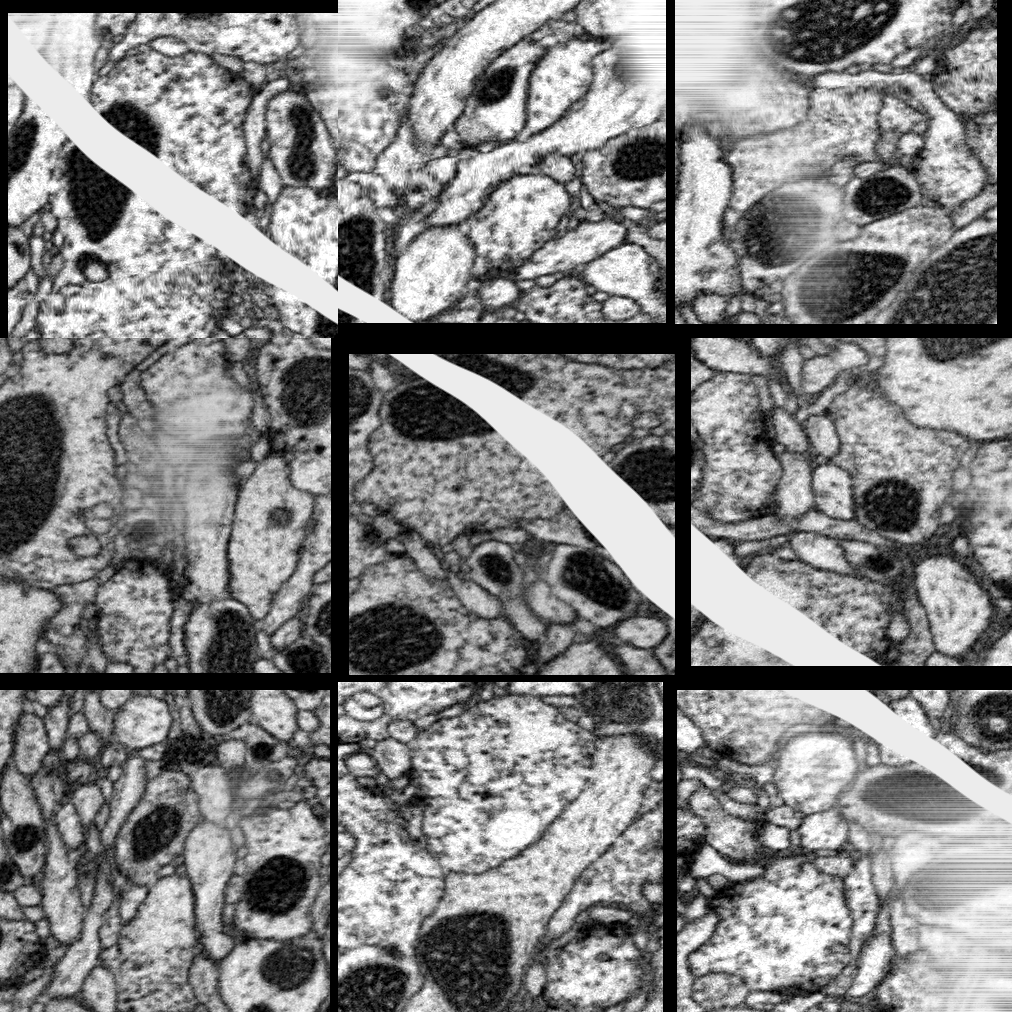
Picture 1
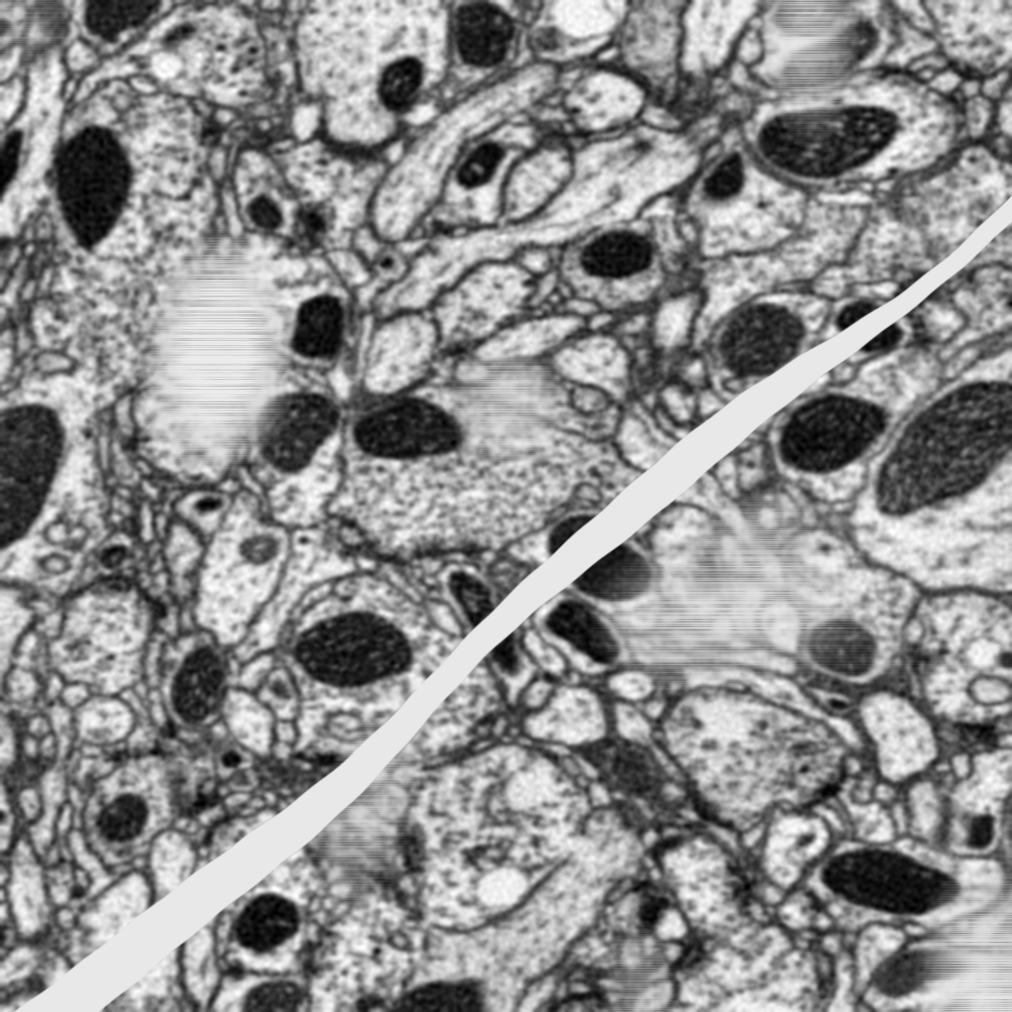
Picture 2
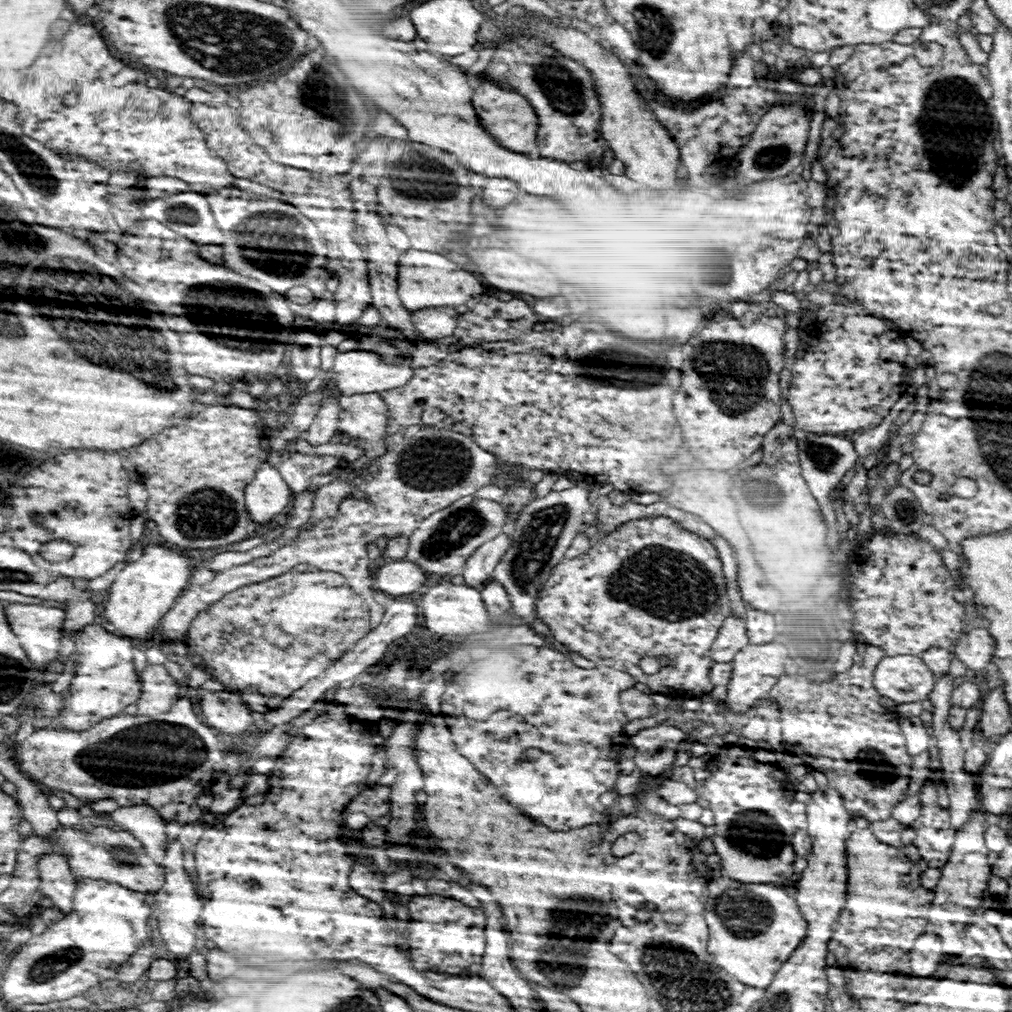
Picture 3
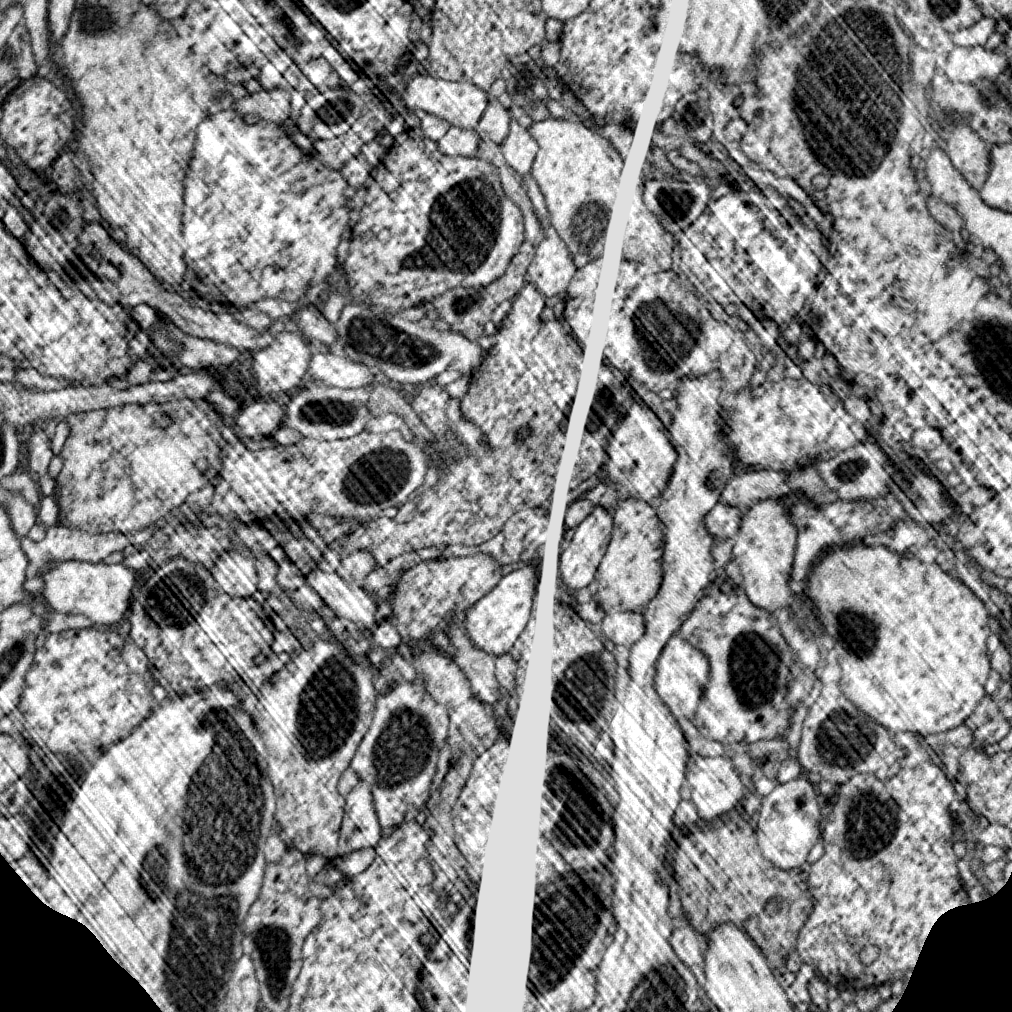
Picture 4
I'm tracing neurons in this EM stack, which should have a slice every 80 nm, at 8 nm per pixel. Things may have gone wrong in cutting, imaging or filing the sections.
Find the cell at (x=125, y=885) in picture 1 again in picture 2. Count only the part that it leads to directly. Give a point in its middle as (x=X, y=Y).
(x=101, y=880)

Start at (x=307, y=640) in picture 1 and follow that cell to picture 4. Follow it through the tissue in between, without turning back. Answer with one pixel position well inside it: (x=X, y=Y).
(x=455, y=141)

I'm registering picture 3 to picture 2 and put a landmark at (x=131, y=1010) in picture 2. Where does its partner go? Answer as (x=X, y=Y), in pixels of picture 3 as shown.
(x=889, y=928)

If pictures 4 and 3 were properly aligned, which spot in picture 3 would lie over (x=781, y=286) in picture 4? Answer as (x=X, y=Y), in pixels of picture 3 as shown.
(x=846, y=336)

